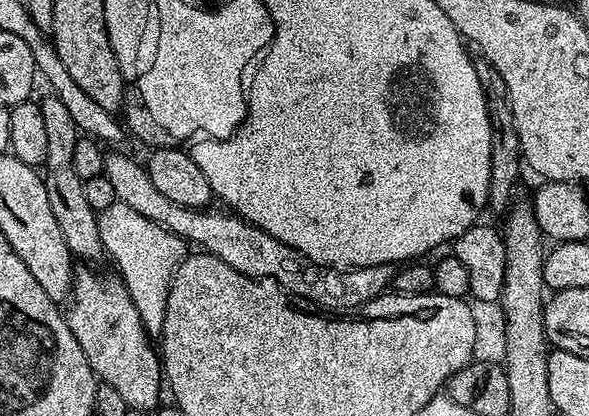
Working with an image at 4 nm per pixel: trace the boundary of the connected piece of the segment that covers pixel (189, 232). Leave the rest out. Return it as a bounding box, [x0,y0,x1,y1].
[102,151,398,311]

